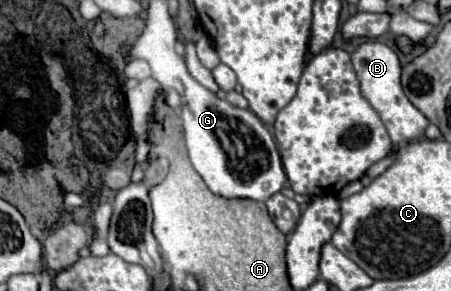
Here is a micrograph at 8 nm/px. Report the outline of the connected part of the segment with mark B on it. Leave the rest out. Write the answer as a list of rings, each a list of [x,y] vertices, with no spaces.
[[[377,40],[363,42],[351,54],[351,62],[357,72],[357,80],[361,84],[361,94],[369,100],[369,104],[375,108],[375,112],[383,120],[383,124],[393,140],[393,150],[397,150],[397,146],[401,142],[423,136],[423,130],[427,128],[429,120],[409,102],[409,98],[405,96],[405,92],[401,88],[401,64],[399,64],[397,52],[393,52],[387,44],[377,42]]]

